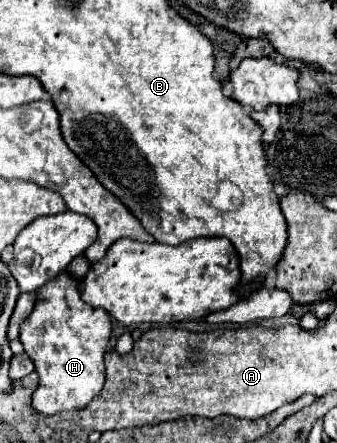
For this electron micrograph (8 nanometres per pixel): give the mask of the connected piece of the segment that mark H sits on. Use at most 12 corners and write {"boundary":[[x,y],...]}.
{"boundary":[[66,271],[20,325],[38,413],[86,407],[104,385],[110,317]]}

